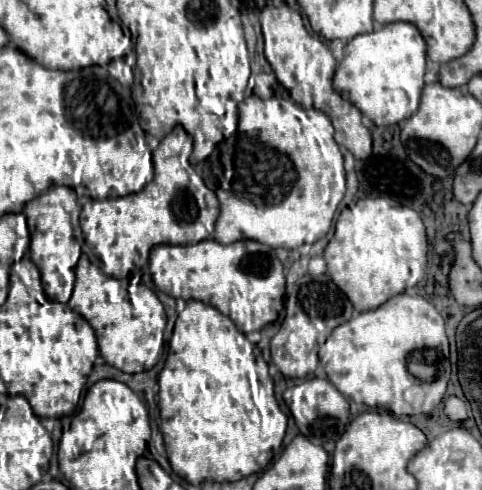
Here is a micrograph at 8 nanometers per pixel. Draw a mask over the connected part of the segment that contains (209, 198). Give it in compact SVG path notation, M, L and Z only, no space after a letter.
M176 126L152 152L154 180L146 184L144 190L122 198L90 199L82 206L82 253L85 254L86 246L92 248L92 252L102 260L102 270L108 276L122 280L134 268L142 268L152 246L196 244L212 236L220 212L219 202L215 192L206 188L203 179L190 164L192 150L192 137L182 126Z

